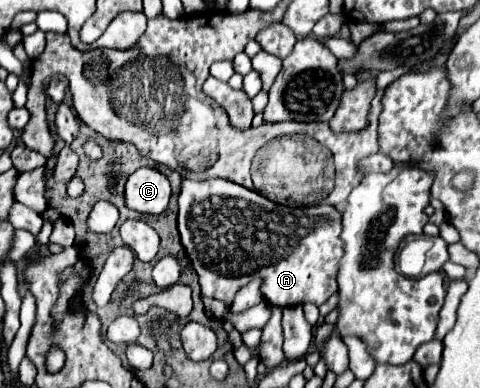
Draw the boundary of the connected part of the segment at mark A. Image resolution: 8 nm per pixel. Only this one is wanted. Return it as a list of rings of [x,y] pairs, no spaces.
[[[185,179],[183,187],[181,187],[181,195],[179,195],[179,233],[181,233],[181,243],[199,275],[199,285],[201,285],[201,295],[203,297],[213,297],[213,299],[221,299],[227,305],[233,303],[235,293],[245,287],[249,281],[253,279],[263,279],[263,297],[271,303],[271,305],[279,305],[279,307],[293,307],[293,305],[301,305],[301,303],[315,303],[317,307],[323,305],[333,293],[337,293],[337,263],[343,255],[343,241],[339,239],[341,235],[341,213],[333,207],[333,205],[313,205],[313,207],[285,207],[285,205],[277,205],[269,199],[265,199],[261,193],[251,191],[247,187],[241,187],[237,183],[231,183],[227,179],[207,179],[207,181],[191,181]]]

